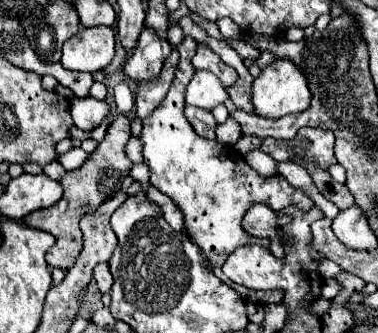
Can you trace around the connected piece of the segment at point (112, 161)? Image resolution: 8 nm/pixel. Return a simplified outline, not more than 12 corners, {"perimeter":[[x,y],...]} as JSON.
{"perimeter":[[115,117],[87,161],[59,181],[63,197],[25,217],[57,241],[49,267],[71,269],[79,221],[131,171],[129,119]]}

